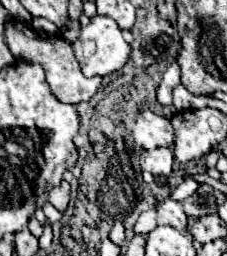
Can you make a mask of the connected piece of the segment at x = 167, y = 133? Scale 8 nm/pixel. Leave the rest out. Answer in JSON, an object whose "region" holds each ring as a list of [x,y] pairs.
{"region":[[[150,110],[138,114],[132,134],[134,134],[134,142],[146,150],[158,146],[166,146],[166,148],[174,146],[174,128],[170,120]]]}

